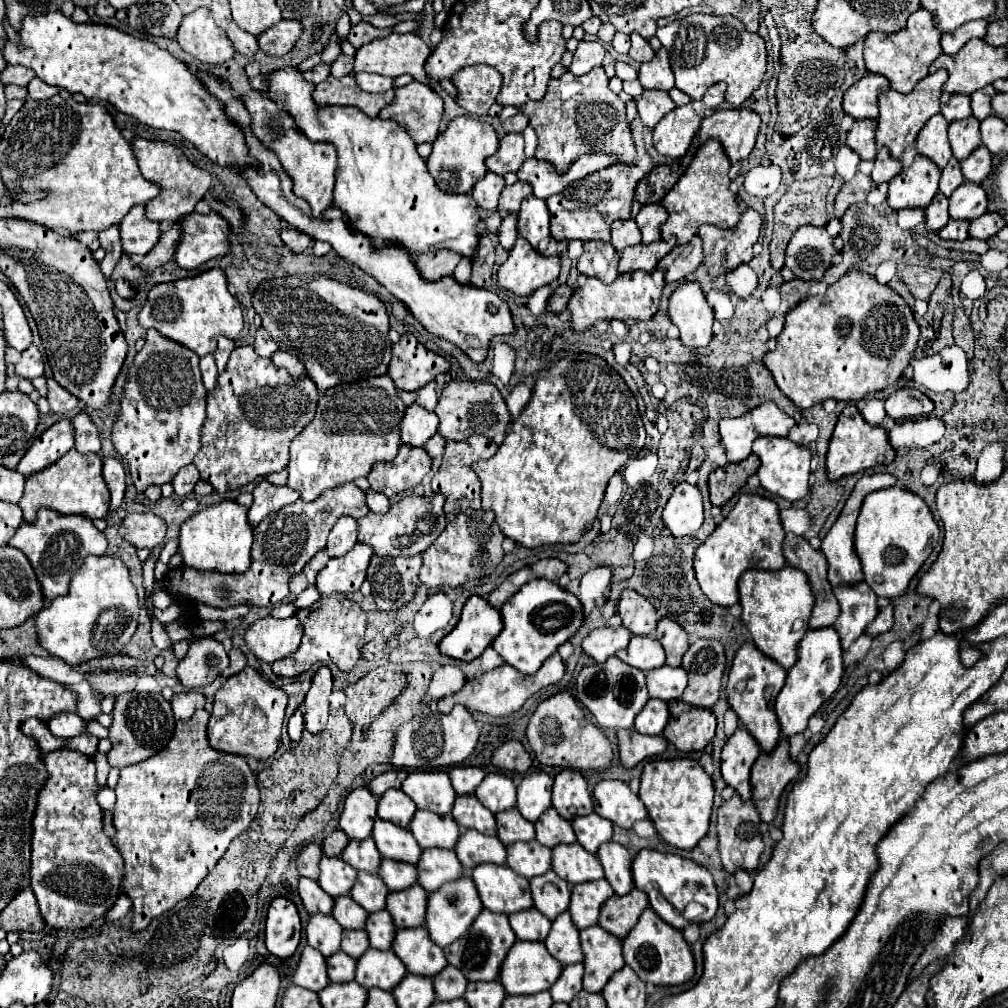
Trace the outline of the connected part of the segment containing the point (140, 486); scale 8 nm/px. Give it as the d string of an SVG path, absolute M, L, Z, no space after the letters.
M150 329L146 335L144 349L138 351L128 371L128 381L122 397L122 411L112 427L112 443L128 463L132 481L138 491L144 491L148 485L170 483L182 467L192 463L194 455L200 449L200 429L206 417L206 389L200 379L198 361L200 357L196 357L196 353L160 335L156 329Z

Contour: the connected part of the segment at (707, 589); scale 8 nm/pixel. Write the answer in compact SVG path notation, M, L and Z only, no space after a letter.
M742 493L728 517L714 529L714 533L698 547L694 555L694 571L700 589L714 605L732 607L740 601L738 579L748 569L780 569L786 565L784 557L784 527L778 517L780 509L772 499Z

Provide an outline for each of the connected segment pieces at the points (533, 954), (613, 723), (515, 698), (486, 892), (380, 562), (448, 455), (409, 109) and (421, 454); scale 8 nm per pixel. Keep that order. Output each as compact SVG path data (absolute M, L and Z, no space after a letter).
M516 941L500 967L500 981L508 995L532 995L548 991L562 969L544 943Z
M610 657L604 663L584 667L576 681L576 697L596 717L598 725L608 729L632 729L636 715L650 699L646 691L644 671L620 661L618 657Z
M558 653L548 657L548 661L544 661L544 665L534 675L524 675L518 669L514 669L512 665L504 663L500 667L496 667L494 671L488 671L488 673L468 681L458 693L438 699L438 711L450 713L452 707L456 703L460 703L466 709L474 709L474 711L480 711L480 713L486 713L486 715L496 715L496 717L498 715L510 715L514 711L518 711L526 703L526 699L530 695L534 695L536 691L540 691L546 685L558 683L562 679L562 675L564 675L564 661L562 661L562 657Z
M478 865L472 871L484 907L492 913L516 913L534 905L528 879L514 873L508 865Z
M420 555L414 557L372 557L368 581L380 611L396 611L408 605L418 589Z
M472 435L466 441L448 441L442 457L442 465L432 477L432 489L434 493L444 493L446 503L444 503L444 513L446 515L456 515L460 509L480 509L480 479L472 471L472 463L478 459L490 459L498 451L498 445L482 435Z
M420 81L394 89L394 101L380 111L382 119L394 119L404 125L416 143L434 141L438 137L442 117L442 97Z
M402 445L394 461L378 461L372 465L368 481L374 491L384 493L386 497L394 497L400 491L418 485L424 479L424 475L428 475L430 467L432 459L424 449Z

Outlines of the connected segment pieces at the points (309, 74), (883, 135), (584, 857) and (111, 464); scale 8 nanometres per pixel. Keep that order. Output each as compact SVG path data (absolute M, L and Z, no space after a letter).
M320 63L318 67L314 67L314 69L310 69L310 71L304 71L306 81L312 81L312 83L320 83L320 81L324 81L328 75L330 75L330 65L328 65L328 63Z
M940 69L940 71L924 77L906 95L898 93L894 89L880 93L880 97L878 97L880 117L878 117L878 129L876 129L876 143L888 147L894 159L900 159L908 145L914 145L914 141L916 141L920 129L926 125L926 121L940 111L940 95L942 95L942 85L946 83L946 79L948 79L948 71Z
M578 843L556 845L552 849L552 869L562 879L566 879L570 885L596 881L596 879L604 877L600 859L596 855L588 853Z
M104 457L102 459L102 475L104 475L104 481L106 481L110 495L112 495L110 511L116 511L120 507L122 497L124 497L124 467L118 459Z

